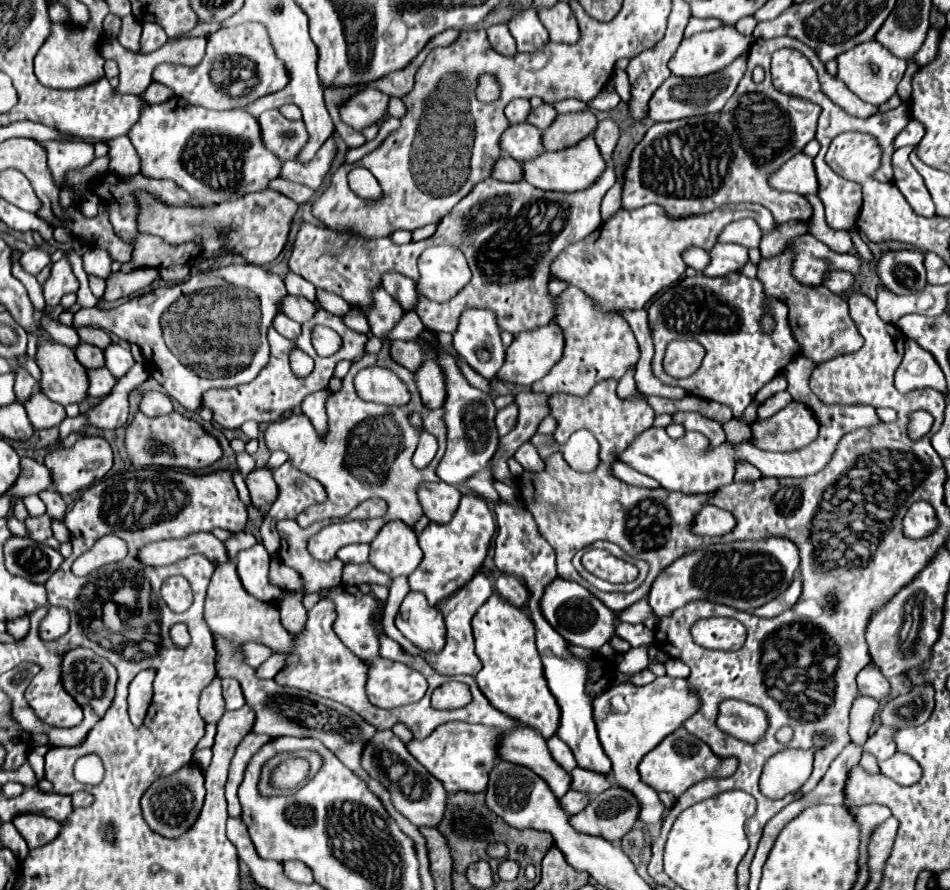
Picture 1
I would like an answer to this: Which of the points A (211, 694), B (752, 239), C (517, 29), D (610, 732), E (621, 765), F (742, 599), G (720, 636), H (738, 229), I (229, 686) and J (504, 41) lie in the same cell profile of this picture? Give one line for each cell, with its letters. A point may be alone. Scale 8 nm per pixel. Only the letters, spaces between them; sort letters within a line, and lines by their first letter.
A
B H
C
D E
F
G
I
J

